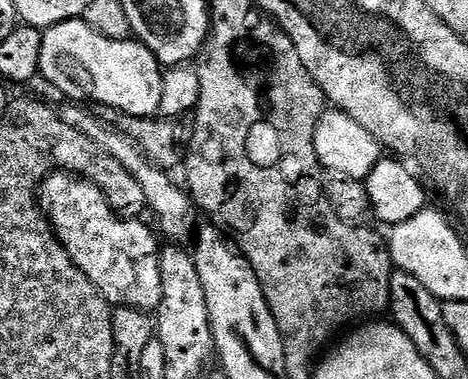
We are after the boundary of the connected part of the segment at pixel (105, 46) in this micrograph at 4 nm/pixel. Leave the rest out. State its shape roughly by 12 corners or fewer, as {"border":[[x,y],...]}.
{"border":[[85,18],[42,31],[40,75],[141,119],[158,115],[163,66],[137,38]]}

